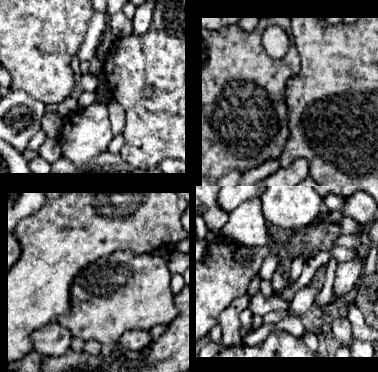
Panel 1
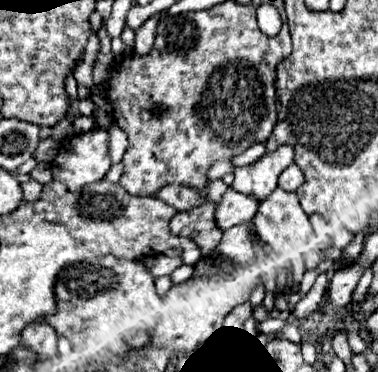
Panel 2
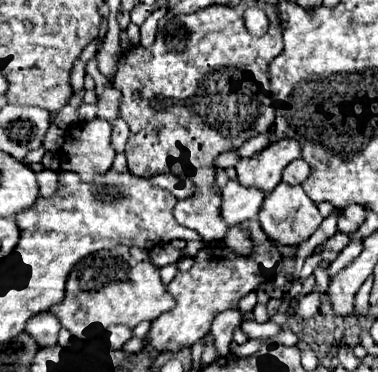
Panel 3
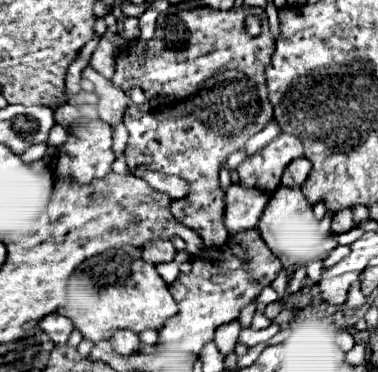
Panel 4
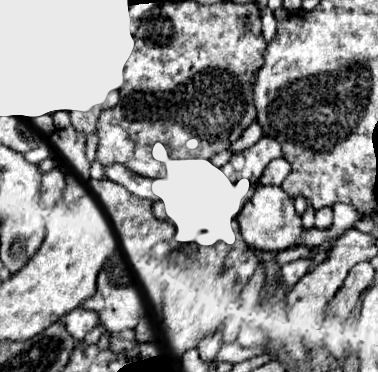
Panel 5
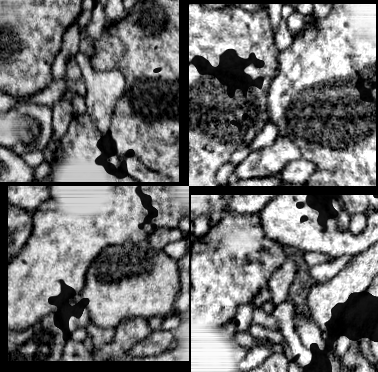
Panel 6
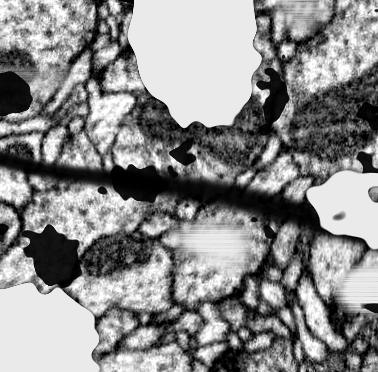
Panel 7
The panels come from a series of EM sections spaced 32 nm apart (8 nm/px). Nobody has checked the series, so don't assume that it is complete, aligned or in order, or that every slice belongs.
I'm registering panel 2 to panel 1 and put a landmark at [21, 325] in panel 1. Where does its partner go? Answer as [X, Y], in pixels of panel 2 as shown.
[5, 324]

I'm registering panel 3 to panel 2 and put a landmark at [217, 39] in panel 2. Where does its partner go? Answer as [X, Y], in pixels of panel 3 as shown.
[206, 45]

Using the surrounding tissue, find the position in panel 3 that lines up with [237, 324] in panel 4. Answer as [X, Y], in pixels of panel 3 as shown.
[236, 314]

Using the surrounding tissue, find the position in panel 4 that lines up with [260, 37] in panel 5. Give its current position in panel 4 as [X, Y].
[267, 37]

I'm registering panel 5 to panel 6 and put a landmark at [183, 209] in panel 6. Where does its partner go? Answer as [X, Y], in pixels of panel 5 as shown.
[158, 228]

